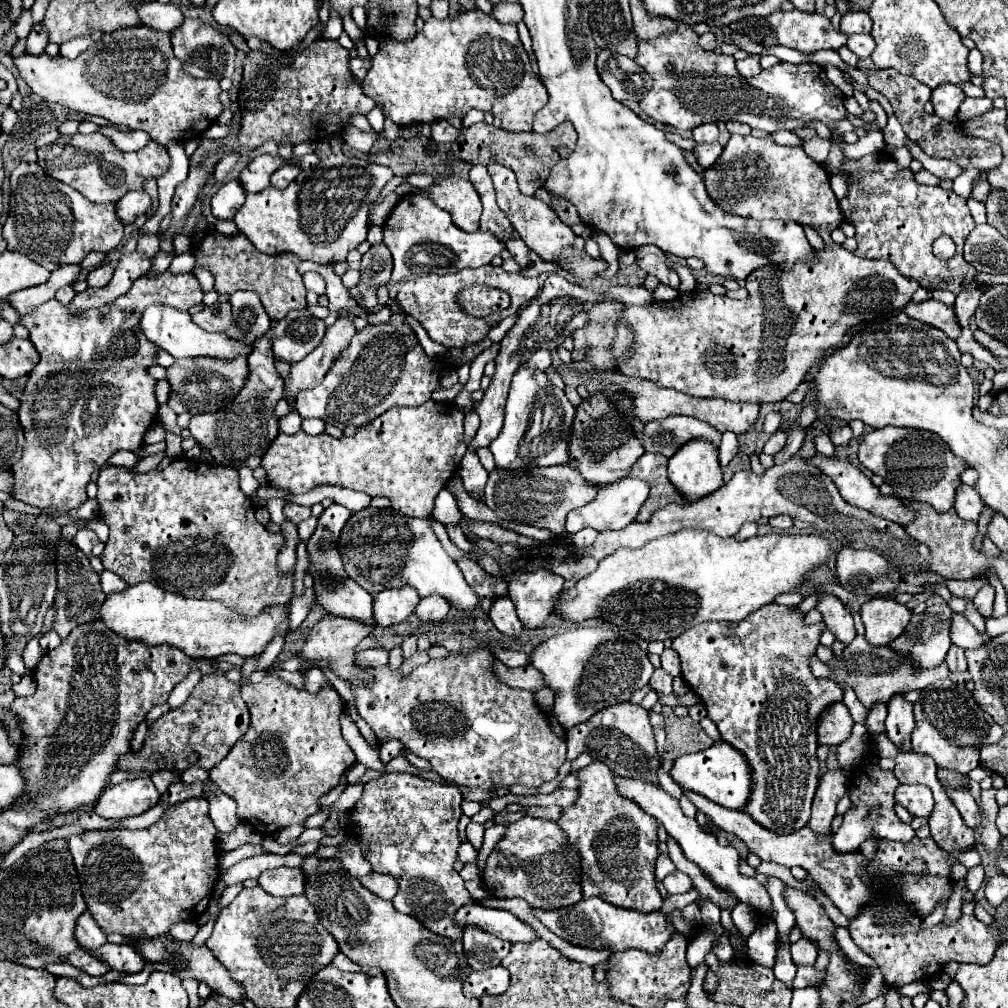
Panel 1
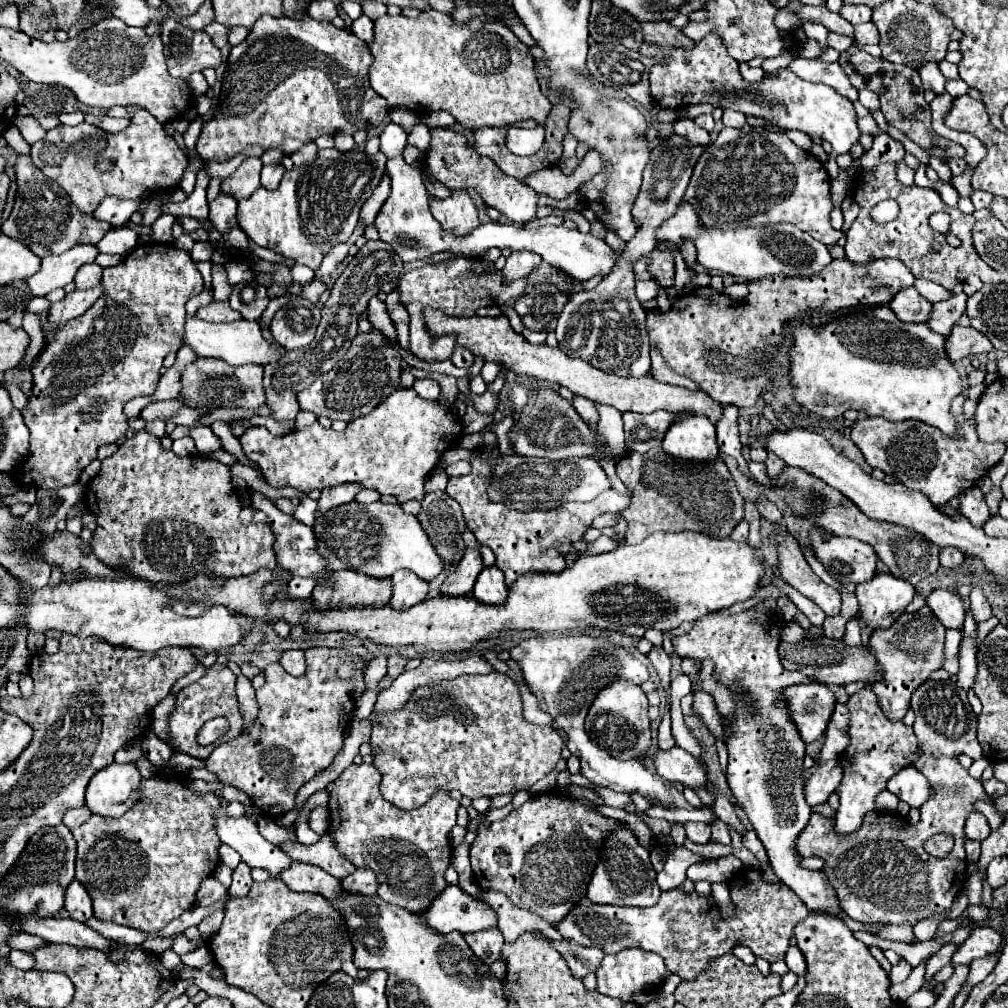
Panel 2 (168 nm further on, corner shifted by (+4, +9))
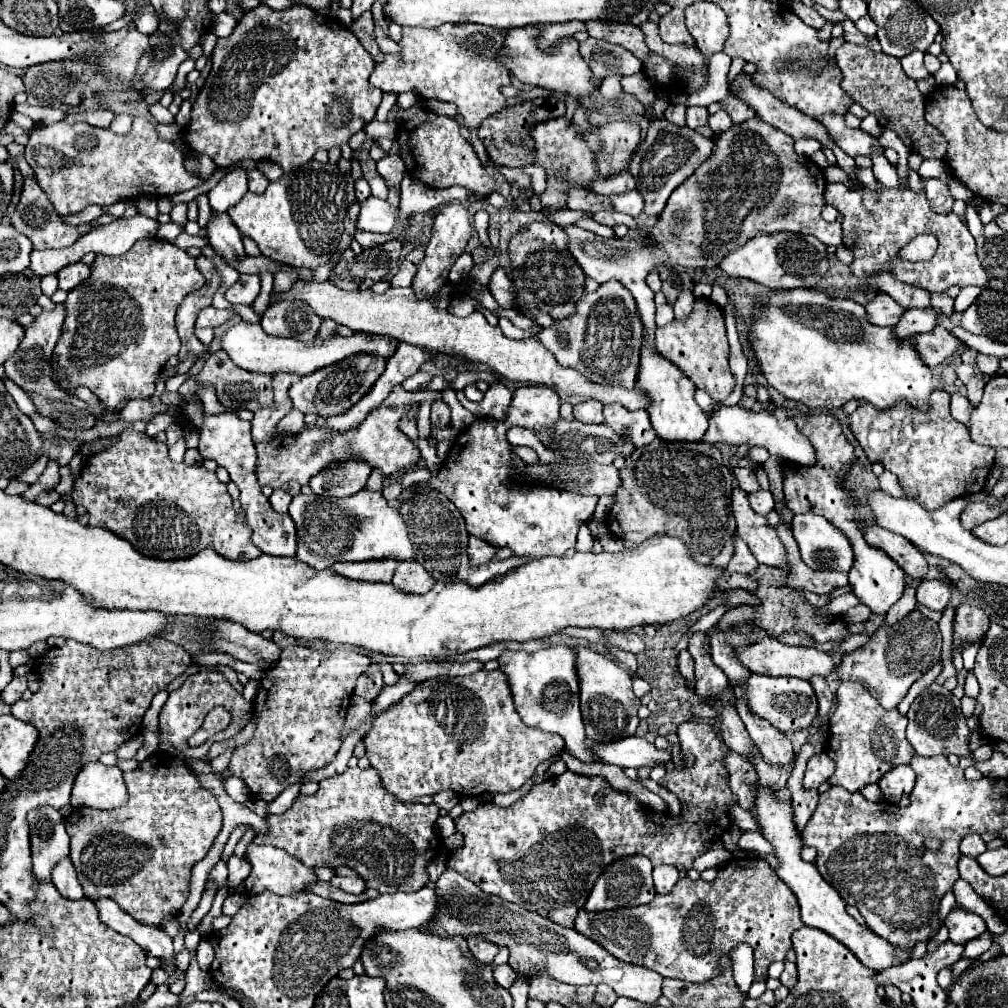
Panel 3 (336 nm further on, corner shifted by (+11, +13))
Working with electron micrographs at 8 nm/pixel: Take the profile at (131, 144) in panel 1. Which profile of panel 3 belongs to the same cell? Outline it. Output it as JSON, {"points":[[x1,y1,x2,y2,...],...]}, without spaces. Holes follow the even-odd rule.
{"points":[[95,110,95,112,87,112,85,116,87,116,87,122,89,122,91,126,109,128,109,124,111,124,111,120,113,120,115,114,109,112,109,110]]}

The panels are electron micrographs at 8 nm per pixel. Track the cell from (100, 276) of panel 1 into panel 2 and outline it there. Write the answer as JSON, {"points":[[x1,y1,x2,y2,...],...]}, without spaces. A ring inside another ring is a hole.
{"points":[[84,264,78,272,76,272,76,278,74,278,74,284,78,290,88,290,88,288,94,288,100,284,100,278,102,278,102,268,98,264]]}

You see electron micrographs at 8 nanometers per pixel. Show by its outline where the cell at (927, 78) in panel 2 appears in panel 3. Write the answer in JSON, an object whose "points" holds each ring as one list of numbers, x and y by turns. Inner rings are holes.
{"points":[[917,50,917,52,901,58,903,70,905,70,905,74,907,74,909,78,913,78,913,80,925,80,925,78,931,76,929,70,925,68,925,64,923,64,923,56,925,56,925,54]]}

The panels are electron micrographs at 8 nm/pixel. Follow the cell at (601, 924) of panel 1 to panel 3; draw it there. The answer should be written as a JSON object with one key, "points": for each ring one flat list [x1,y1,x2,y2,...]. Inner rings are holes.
{"points":[[745,856,733,858,727,866,719,868,719,874,713,882,693,882,689,878,679,878,669,894,657,894,655,900,645,906,607,912,589,912,581,908,573,928,623,962,645,966,665,978,705,982,717,974,717,954,729,952,739,942,747,942,753,948,755,972,759,976,767,974,767,966,771,962,785,960,785,954,791,948,791,934,801,926,803,922,799,918,799,906,793,892,777,878,777,874,773,874,773,868,767,862,755,856]]}

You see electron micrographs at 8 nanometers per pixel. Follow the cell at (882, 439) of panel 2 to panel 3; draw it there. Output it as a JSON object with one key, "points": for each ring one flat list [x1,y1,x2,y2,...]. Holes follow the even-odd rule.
{"points":[[935,390,927,414,911,410,911,406,893,406,893,410,881,412,871,404,861,404,849,416,849,428,869,462,879,462,893,472,907,496,915,496,927,510,937,510,949,500,981,492,995,458,995,448,975,444,967,426,951,416,949,400,949,392]]}

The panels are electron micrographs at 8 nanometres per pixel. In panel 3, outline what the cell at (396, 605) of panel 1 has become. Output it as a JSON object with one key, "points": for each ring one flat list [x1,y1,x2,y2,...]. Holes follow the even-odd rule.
{"points":[[399,562,393,576,393,586,405,594,427,594,435,580,419,562]]}

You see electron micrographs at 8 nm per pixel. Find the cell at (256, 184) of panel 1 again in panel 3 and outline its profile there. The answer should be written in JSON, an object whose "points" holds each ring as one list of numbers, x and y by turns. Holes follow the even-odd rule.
{"points":[[235,168,221,178,221,182,209,192,209,204,213,212,227,212,229,206,237,204,247,192,247,170]]}

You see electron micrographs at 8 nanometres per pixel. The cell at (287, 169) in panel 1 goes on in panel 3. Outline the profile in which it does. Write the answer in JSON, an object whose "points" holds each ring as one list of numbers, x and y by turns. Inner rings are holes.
{"points":[[247,170,247,176,249,176,249,190,251,192,257,192,261,194,267,186,269,186,269,180,265,178,265,174,261,174,259,170]]}

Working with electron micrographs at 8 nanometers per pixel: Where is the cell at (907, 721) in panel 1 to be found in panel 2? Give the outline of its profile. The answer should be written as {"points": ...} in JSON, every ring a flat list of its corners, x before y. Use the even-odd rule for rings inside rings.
{"points":[[928,606,920,608,914,614,902,614,888,630,874,630,870,636,868,648,878,662,878,670,882,674,880,682,872,682,872,690,878,698,878,704,886,718,902,720,910,708,912,692,930,678,930,674,942,668,944,662,944,632,940,620,934,618]]}

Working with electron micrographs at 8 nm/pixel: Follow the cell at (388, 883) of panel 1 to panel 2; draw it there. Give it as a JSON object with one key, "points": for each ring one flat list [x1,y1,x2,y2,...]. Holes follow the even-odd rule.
{"points":[[356,868,354,874,350,874,342,880,342,888,350,894,374,896,376,894,376,874,366,868]]}

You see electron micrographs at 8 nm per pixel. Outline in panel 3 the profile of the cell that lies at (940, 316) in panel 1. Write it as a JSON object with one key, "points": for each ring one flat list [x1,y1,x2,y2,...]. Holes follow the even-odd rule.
{"points":[[883,292,877,294,865,308,869,308,869,322,875,322,877,326,895,326,905,312,899,302]]}

